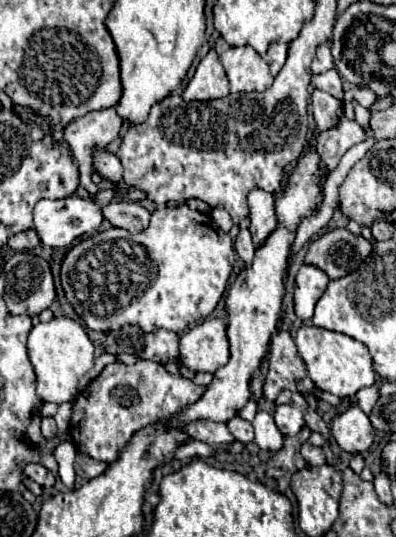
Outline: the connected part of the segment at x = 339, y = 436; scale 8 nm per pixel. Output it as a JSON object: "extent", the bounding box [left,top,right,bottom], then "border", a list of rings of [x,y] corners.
{"extent":[332,406,374,454],"border":[[[352,406],[346,410],[346,414],[338,414],[334,418],[332,436],[342,450],[350,454],[362,454],[374,442],[374,428],[362,410]]]}

